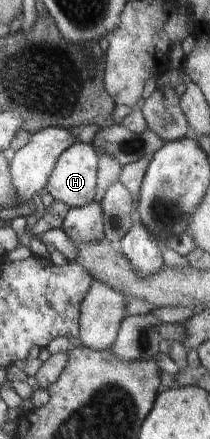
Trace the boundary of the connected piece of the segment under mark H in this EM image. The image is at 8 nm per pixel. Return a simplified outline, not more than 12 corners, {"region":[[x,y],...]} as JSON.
{"region":[[93,143],[61,155],[47,192],[71,208],[95,200]]}

